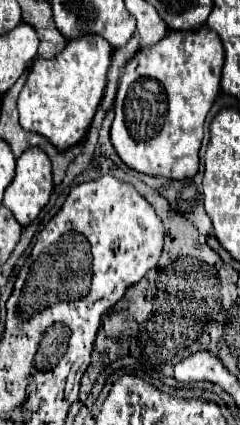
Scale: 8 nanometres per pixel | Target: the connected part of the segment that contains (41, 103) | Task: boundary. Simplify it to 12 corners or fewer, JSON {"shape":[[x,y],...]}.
{"shape":[[100,35],[36,59],[20,125],[56,149],[80,143],[106,87]]}

